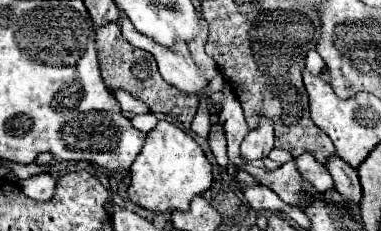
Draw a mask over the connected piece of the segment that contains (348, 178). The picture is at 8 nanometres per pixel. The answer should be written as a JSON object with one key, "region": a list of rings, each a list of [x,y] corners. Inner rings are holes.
{"region":[[[333,156],[333,160],[329,160],[327,170],[333,176],[335,190],[343,196],[343,200],[349,204],[359,204],[363,194],[361,194],[357,172],[347,162],[343,162],[339,156]]]}

